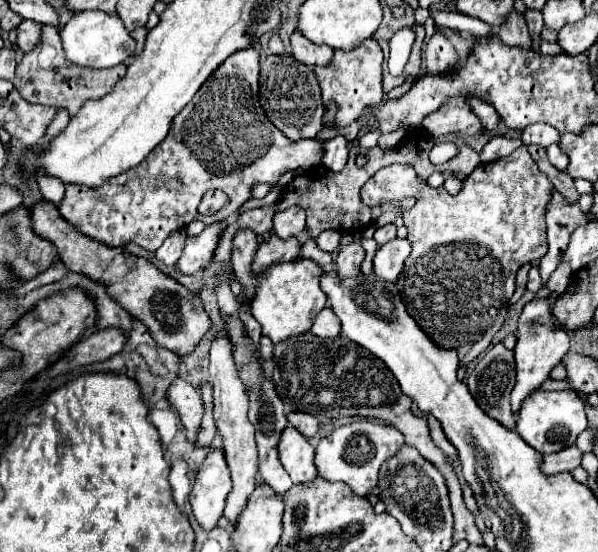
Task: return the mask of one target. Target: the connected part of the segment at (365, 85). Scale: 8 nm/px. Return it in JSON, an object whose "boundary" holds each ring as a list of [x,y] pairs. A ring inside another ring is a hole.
{"boundary":[[[374,38],[366,40],[352,52],[334,50],[332,62],[328,66],[314,66],[314,74],[320,82],[324,108],[328,110],[328,104],[336,102],[336,120],[332,120],[332,128],[336,132],[342,132],[346,126],[350,126],[366,106],[380,104],[386,96],[382,86],[382,48]]]}

